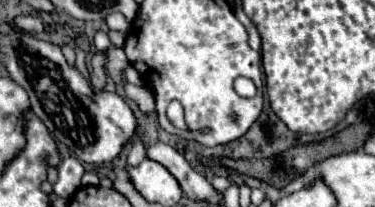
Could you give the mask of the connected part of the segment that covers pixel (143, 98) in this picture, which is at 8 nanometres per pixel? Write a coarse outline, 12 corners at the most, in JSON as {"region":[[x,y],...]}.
{"region":[[123,84],[125,98],[145,114],[155,112],[155,100],[147,86]]}

